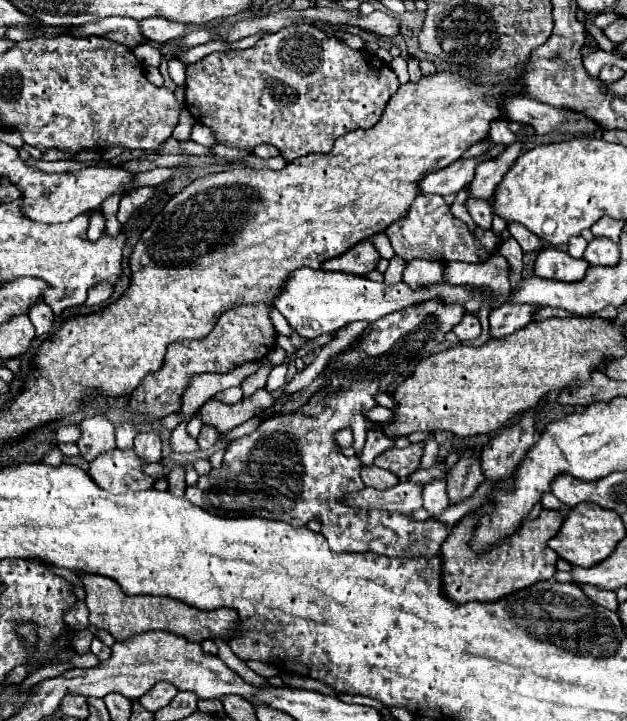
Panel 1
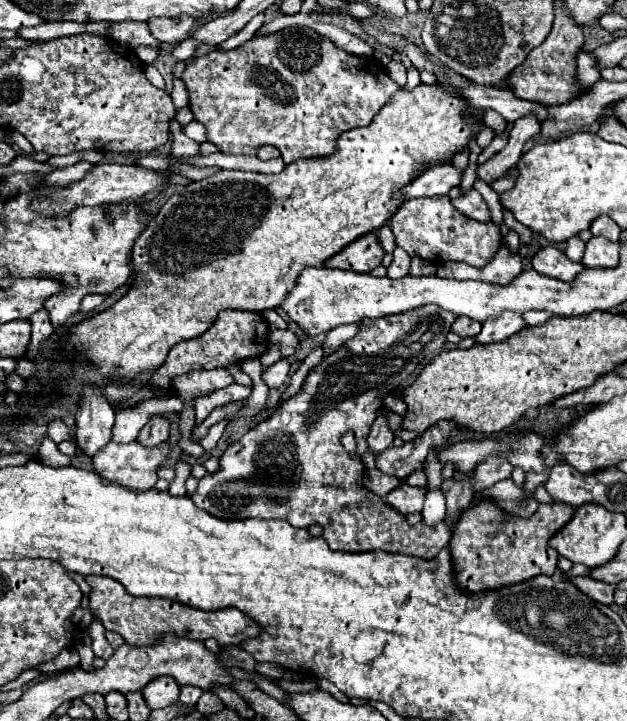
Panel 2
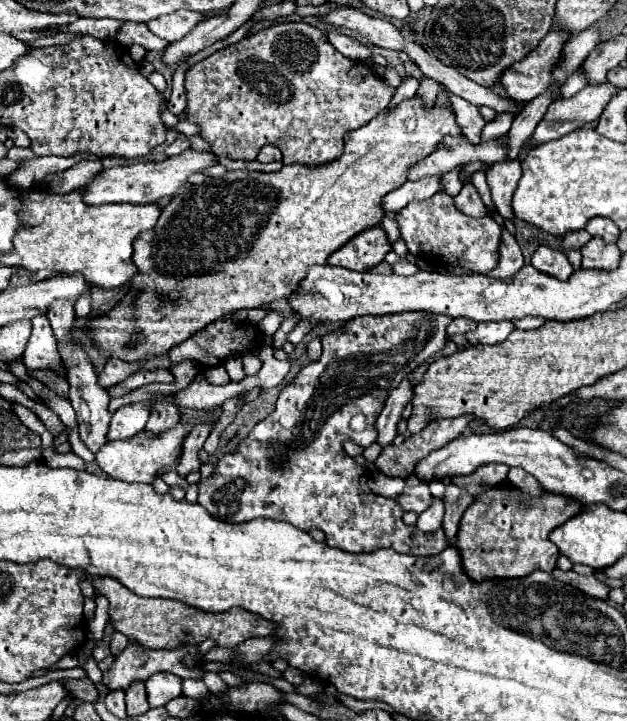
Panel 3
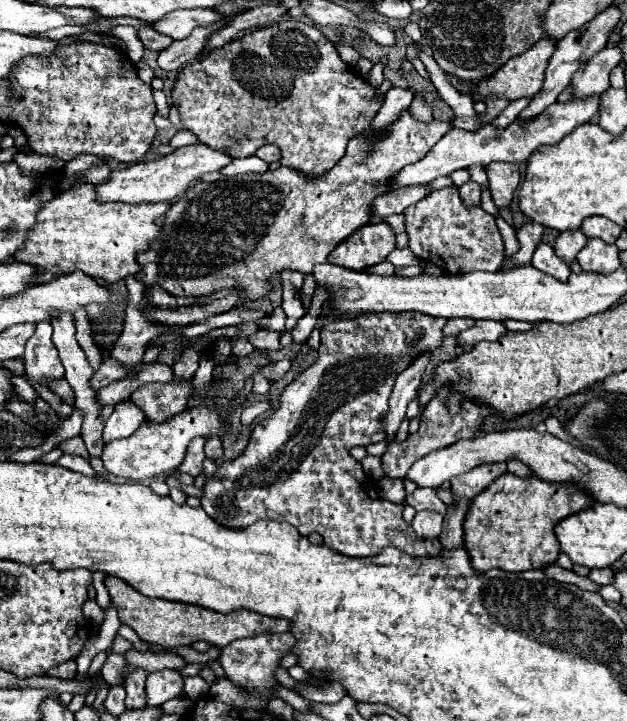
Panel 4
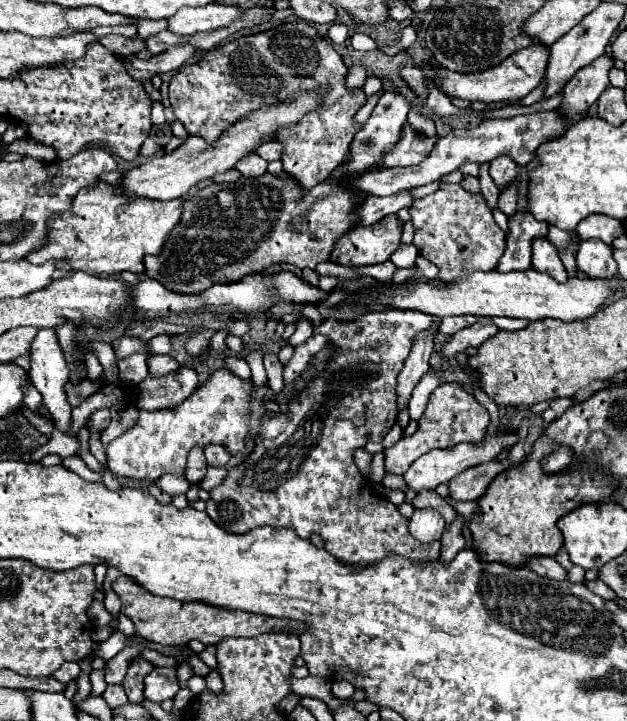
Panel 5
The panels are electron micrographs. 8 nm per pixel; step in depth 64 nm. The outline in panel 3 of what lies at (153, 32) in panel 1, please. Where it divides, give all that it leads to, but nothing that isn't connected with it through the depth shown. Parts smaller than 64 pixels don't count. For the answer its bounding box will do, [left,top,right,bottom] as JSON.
[148,10,204,42]

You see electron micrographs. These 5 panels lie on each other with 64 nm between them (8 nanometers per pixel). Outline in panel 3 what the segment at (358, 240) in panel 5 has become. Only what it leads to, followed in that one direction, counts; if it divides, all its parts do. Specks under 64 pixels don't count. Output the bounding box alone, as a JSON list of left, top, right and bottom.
[326,226,392,272]

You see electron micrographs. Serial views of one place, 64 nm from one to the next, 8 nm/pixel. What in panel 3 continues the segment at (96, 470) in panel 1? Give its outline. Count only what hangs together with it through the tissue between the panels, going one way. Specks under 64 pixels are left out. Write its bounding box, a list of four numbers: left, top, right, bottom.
[96,424,192,484]

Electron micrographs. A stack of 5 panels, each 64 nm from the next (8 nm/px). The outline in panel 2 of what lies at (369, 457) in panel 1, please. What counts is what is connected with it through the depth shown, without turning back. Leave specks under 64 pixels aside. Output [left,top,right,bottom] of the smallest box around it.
[368,416,394,454]

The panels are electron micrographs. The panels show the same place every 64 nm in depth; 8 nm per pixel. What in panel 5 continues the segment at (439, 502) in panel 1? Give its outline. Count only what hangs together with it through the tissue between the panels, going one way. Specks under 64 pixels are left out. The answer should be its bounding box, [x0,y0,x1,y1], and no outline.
[410,510,444,542]

